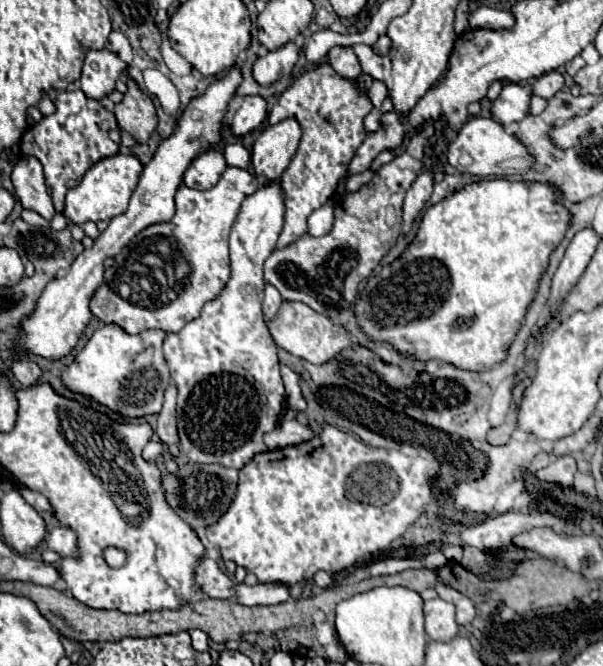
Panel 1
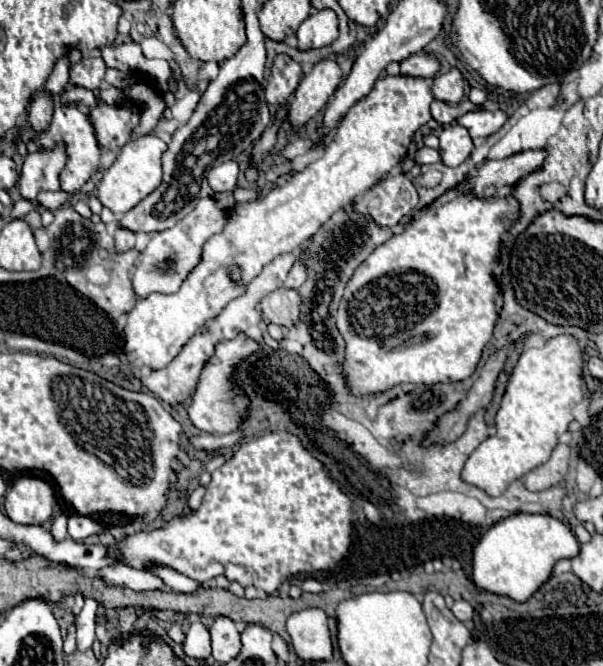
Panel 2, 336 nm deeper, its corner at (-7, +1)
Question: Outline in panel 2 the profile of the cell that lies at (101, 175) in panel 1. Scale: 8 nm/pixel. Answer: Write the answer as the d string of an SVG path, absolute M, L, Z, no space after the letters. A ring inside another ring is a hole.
M146 134L136 140L130 140L122 150L116 162L106 170L104 178L98 186L100 202L110 208L114 214L126 214L140 200L144 200L150 192L154 192L162 182L162 154L166 152L166 142L156 134Z

